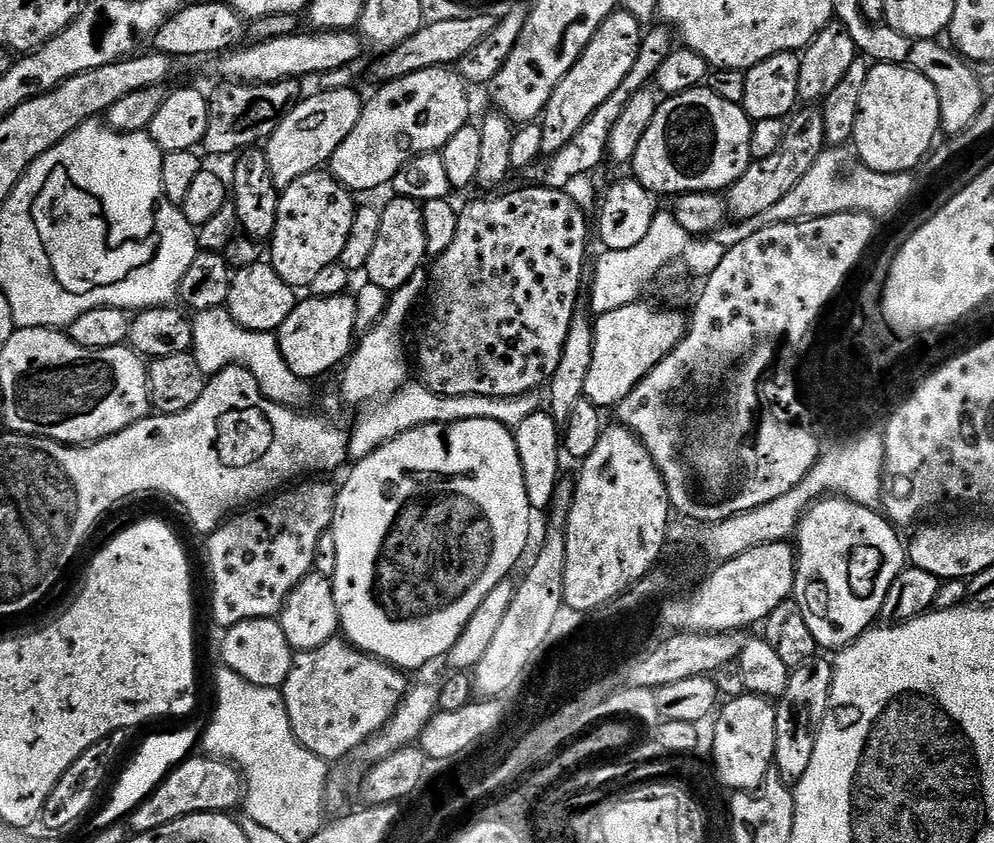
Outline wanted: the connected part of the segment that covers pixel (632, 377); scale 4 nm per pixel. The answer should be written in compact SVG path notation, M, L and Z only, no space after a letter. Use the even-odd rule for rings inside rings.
M637 302L630 306L622 306L618 310L610 310L606 314L595 317L592 333L594 334L594 356L590 358L590 372L586 374L584 395L592 404L601 410L615 409L617 404L624 401L678 346L688 330L689 321L680 312L659 312L645 302Z

